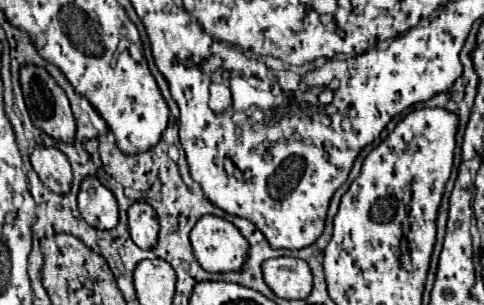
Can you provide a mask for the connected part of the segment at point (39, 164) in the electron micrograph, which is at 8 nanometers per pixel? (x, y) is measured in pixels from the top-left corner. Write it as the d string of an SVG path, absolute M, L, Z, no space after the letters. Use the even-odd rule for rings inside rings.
M37 146L35 152L31 154L31 164L33 164L37 176L41 178L41 182L51 192L61 194L61 196L69 194L73 174L71 174L69 160L65 158L65 154L61 154L61 150Z

